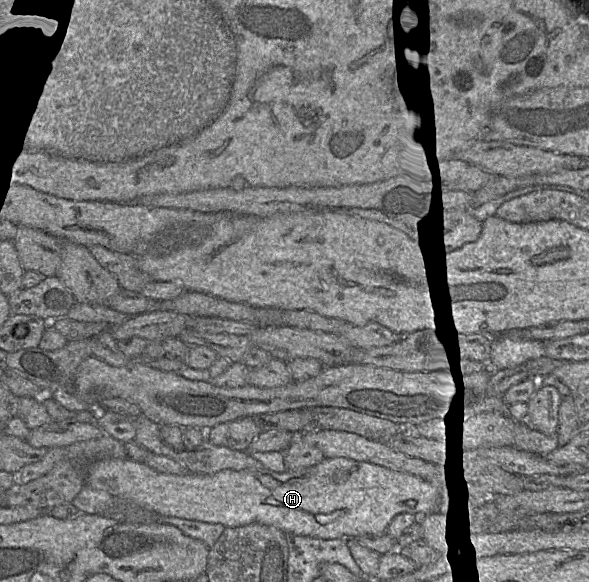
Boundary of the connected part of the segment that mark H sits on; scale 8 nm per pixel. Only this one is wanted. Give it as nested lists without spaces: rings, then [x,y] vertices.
[[[128,457],[125,458],[103,458],[94,461],[87,473],[86,485],[90,488],[104,491],[116,498],[131,501],[147,511],[163,516],[177,517],[188,520],[202,521],[207,523],[218,523],[226,528],[240,527],[251,523],[260,523],[274,526],[290,536],[305,536],[322,540],[329,539],[351,539],[364,535],[381,535],[388,526],[391,519],[398,514],[412,514],[416,518],[422,518],[426,514],[431,514],[434,508],[434,500],[438,498],[440,487],[417,475],[400,472],[379,466],[370,462],[355,461],[345,457],[323,458],[319,463],[311,467],[305,467],[294,471],[274,472],[269,471],[265,466],[261,468],[245,468],[240,470],[223,469],[213,474],[166,474],[157,471],[144,462],[136,462]]]

